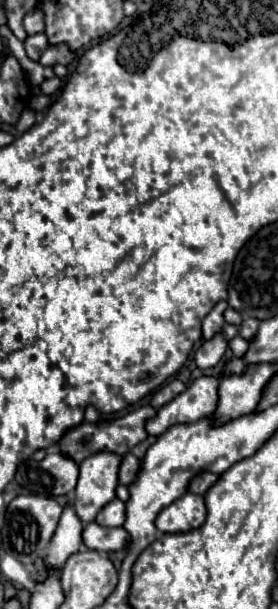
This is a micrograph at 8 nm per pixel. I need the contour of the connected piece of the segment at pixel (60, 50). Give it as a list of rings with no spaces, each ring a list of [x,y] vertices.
[[[60,43],[60,45],[56,45],[56,47],[48,47],[44,53],[42,53],[42,57],[40,57],[40,63],[42,65],[70,65],[72,61],[74,61],[74,57],[76,57],[76,53],[72,51],[72,49],[68,49],[68,47],[64,47],[64,43]]]

